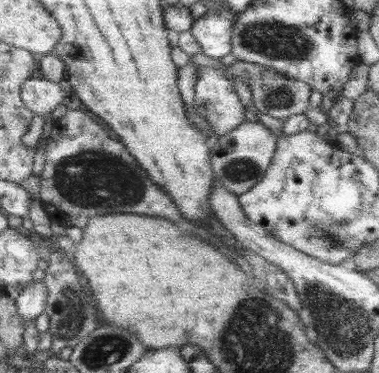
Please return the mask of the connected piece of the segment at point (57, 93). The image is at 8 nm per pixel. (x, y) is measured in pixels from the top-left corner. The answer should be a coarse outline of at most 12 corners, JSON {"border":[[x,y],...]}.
{"border":[[35,76],[22,87],[25,106],[52,114],[63,103],[59,82]]}

